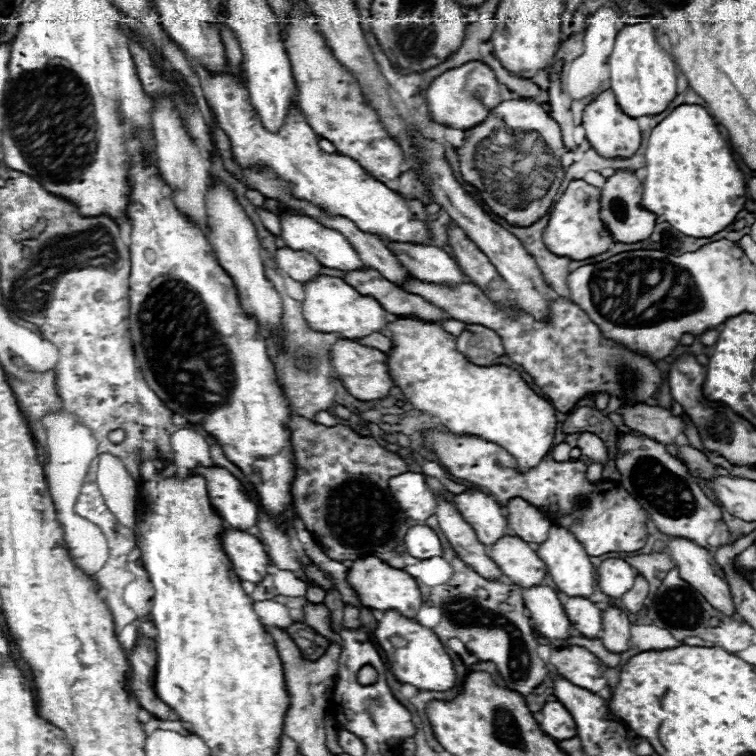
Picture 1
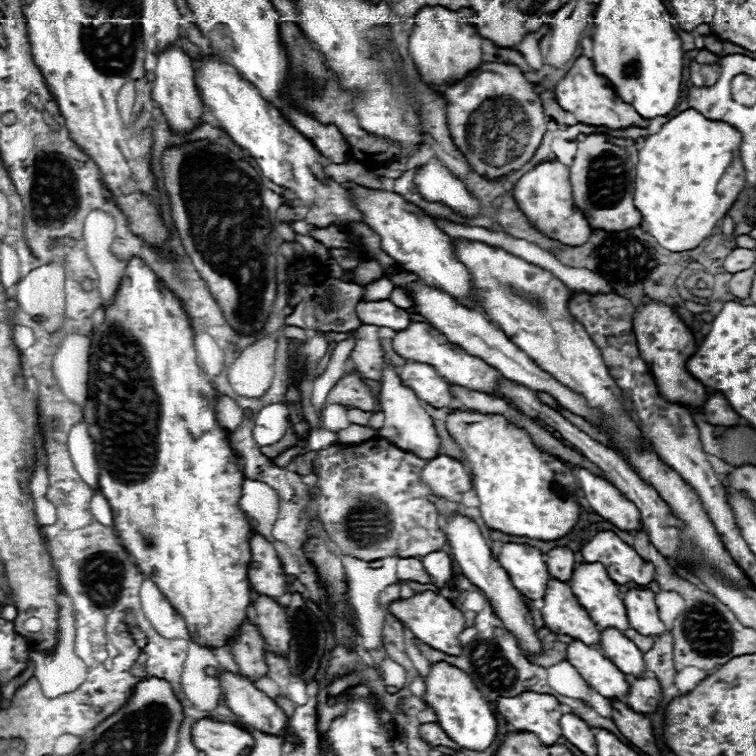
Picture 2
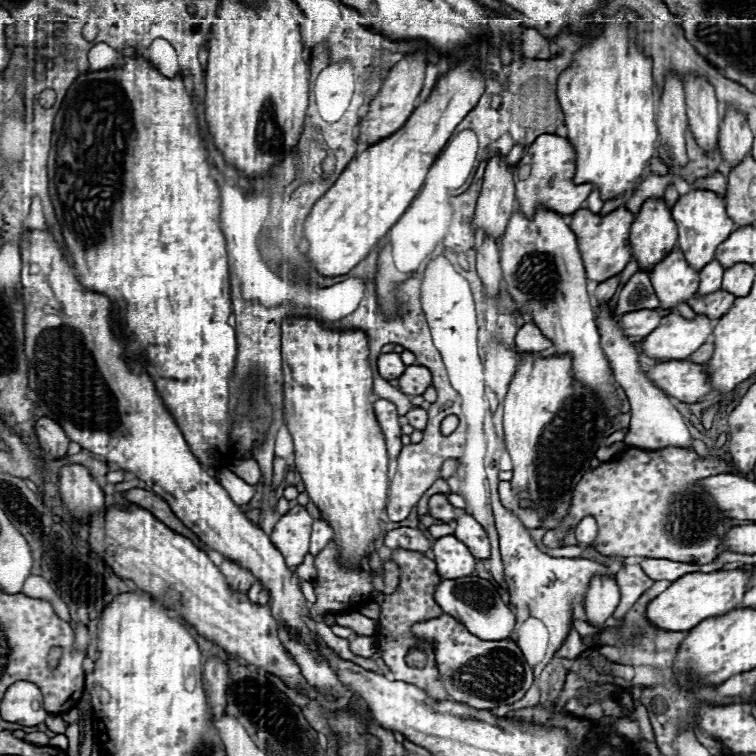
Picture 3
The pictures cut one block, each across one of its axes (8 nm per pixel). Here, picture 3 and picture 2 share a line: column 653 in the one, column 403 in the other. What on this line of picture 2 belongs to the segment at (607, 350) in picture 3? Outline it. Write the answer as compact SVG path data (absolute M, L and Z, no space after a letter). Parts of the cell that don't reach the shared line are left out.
M384 364L384 372L382 372L382 388L380 388L380 408L384 412L384 426L380 428L380 436L390 440L392 444L396 444L402 450L408 450L412 454L416 454L418 458L426 458L432 460L438 456L438 448L440 448L440 438L434 430L432 418L426 414L426 410L422 408L420 398L402 384L402 380L396 374L396 366L392 364Z

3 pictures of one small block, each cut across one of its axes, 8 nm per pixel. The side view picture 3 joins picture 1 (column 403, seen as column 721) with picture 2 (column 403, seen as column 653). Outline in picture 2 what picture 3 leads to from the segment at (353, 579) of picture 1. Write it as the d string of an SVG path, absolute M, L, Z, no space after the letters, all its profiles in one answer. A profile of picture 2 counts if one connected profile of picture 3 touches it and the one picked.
M420 592L420 594L414 594L412 598L406 598L406 600L398 600L390 606L390 612L404 624L412 630L412 634L422 642L422 644L428 644L432 646L434 650L440 650L448 656L460 656L462 652L462 644L458 640L458 634L466 628L464 624L464 616L462 612L444 596L436 594L436 592Z

